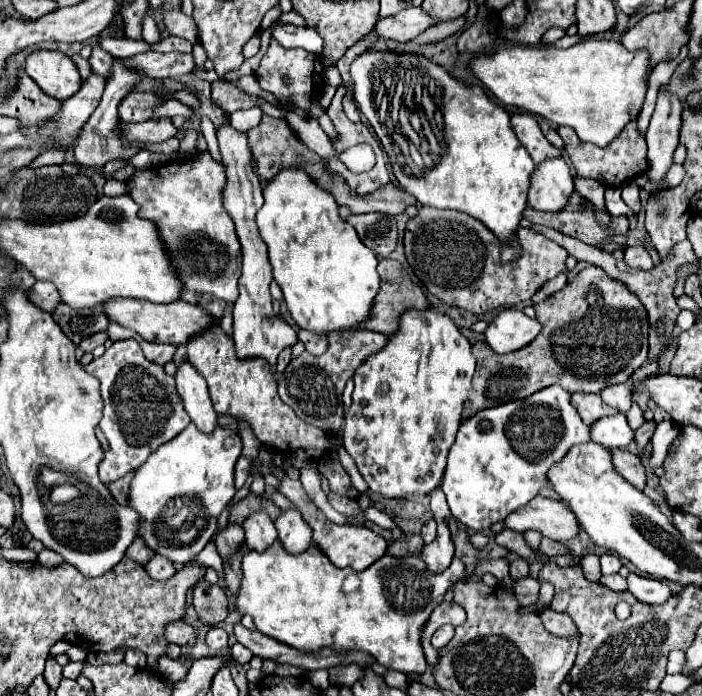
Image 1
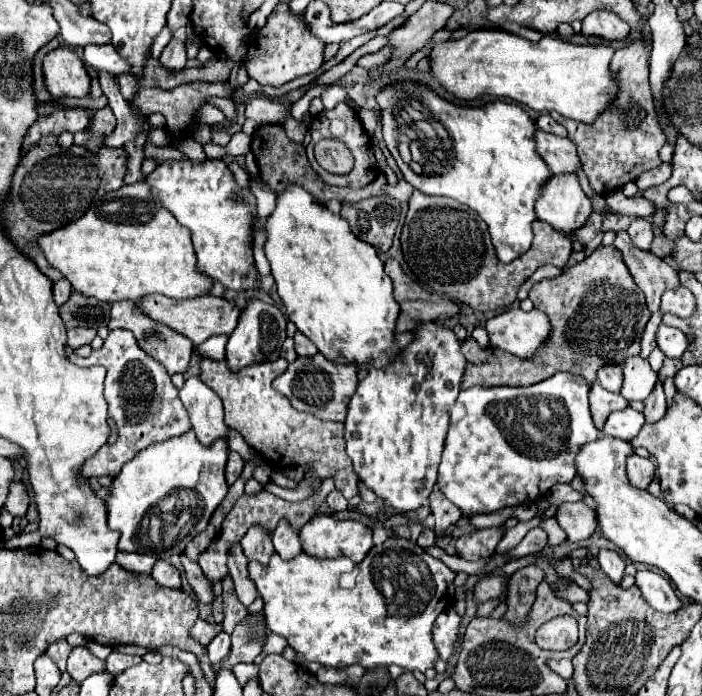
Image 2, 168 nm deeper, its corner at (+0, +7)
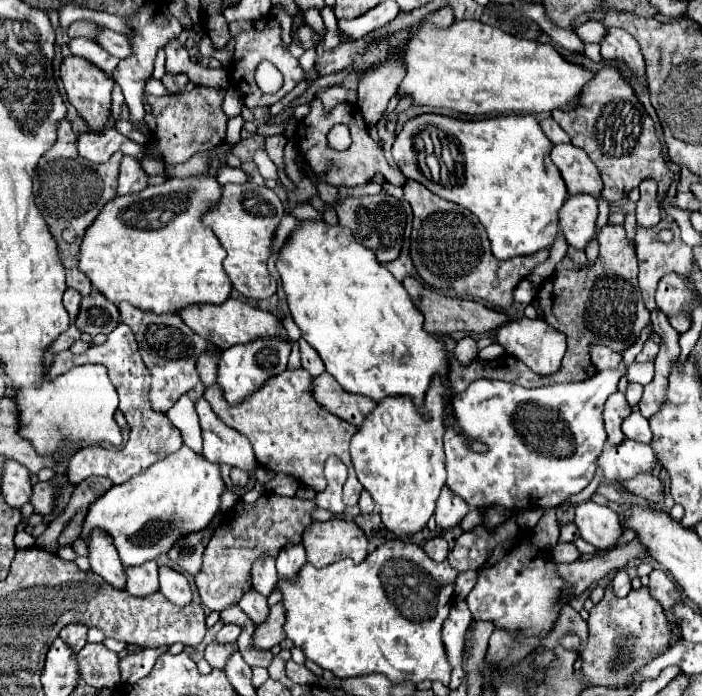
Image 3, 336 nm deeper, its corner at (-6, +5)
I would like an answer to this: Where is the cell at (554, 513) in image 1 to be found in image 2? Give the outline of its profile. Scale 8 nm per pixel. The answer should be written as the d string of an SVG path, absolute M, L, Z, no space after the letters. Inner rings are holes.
M565 502L555 514L559 526L565 530L569 542L581 542L597 530L597 514L583 502Z

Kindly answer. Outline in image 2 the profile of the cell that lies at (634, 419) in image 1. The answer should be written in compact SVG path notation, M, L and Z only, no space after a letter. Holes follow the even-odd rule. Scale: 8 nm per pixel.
M631 356L625 358L623 362L623 386L621 386L621 396L629 402L633 400L645 400L649 392L655 386L657 372L651 370L649 362L643 360L641 356Z

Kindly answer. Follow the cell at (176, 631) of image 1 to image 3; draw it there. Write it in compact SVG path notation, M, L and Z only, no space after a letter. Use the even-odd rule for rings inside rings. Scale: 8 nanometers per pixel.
M223 624L221 630L215 636L215 642L235 642L239 632L241 632L239 626L235 626L235 624Z

